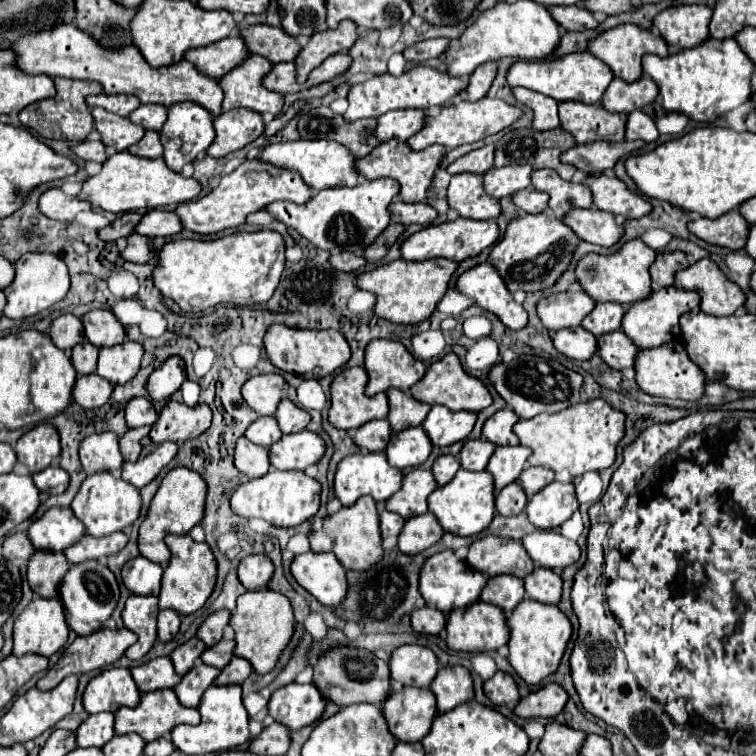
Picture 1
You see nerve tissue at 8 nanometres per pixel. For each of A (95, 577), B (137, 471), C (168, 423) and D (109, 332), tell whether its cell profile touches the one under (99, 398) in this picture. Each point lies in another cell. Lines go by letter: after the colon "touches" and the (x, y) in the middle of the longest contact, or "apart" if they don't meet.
A: apart
B: apart
C: apart
D: apart

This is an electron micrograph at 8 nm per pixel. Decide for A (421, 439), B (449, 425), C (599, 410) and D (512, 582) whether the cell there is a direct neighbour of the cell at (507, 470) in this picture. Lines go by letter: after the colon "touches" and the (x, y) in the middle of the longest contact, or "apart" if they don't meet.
A: apart
B: apart
C: touches (528, 449)
D: apart

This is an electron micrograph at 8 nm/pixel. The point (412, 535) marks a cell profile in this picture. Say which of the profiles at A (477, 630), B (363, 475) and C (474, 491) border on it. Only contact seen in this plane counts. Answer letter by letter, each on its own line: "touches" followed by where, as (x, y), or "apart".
A: apart
B: apart
C: touches (437, 520)

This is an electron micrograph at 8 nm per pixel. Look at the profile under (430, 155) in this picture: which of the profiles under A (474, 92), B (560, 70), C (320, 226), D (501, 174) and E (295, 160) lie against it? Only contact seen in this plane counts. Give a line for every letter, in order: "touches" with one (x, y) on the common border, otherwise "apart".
A: apart
B: apart
C: touches (386, 177)
D: apart
E: touches (357, 169)

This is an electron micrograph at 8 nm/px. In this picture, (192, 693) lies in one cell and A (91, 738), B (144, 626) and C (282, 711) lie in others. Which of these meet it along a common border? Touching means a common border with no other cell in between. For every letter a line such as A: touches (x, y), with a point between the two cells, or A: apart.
A: apart
B: apart
C: apart

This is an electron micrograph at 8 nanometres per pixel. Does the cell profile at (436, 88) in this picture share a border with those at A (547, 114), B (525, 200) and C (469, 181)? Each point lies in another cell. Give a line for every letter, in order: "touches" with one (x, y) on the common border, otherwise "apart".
A: apart
B: apart
C: apart

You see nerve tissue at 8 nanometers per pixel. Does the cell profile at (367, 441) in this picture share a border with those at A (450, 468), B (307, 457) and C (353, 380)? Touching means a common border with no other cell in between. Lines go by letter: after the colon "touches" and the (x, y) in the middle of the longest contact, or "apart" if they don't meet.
A: apart
B: apart
C: touches (371, 420)

